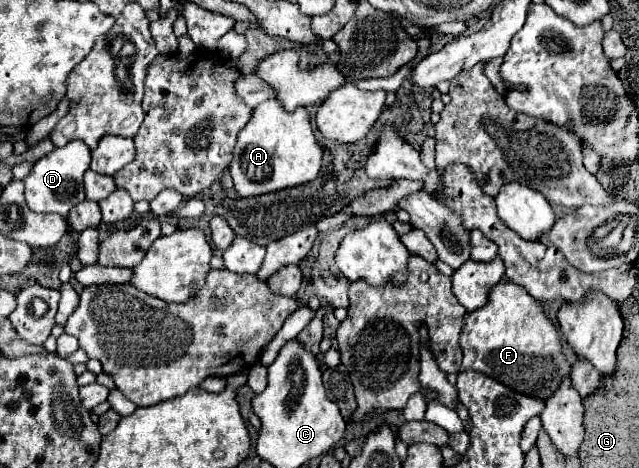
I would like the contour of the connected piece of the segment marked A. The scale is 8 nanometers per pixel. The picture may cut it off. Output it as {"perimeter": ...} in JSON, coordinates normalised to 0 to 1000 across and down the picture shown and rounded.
{"perimeter":[[[415,214],[396,235],[393,261],[371,291],[358,372],[371,415],[377,423],[390,423],[493,385],[502,363],[502,338],[505,316],[490,291],[480,231],[465,231],[459,244],[452,244],[440,235],[433,218]]]}

